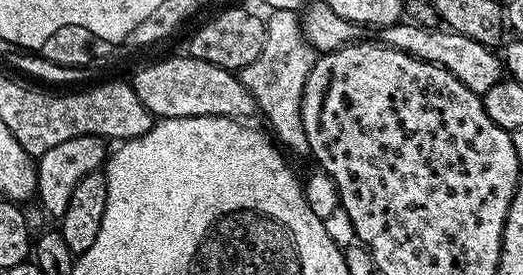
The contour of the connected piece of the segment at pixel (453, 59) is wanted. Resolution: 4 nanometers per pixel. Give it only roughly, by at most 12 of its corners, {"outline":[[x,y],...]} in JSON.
{"outline":[[446,27],[384,28],[382,44],[445,67],[480,95],[505,73],[494,48]]}

